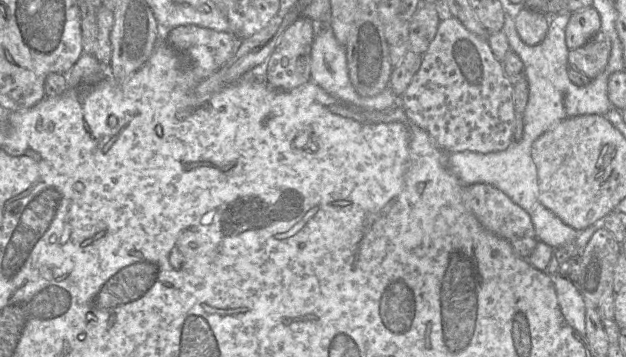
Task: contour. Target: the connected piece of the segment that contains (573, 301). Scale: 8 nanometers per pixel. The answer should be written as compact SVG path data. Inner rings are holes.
M560 274L550 276L563 316L572 328L585 336L586 303L579 288L569 278Z

